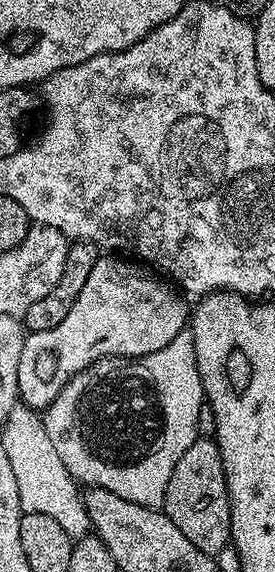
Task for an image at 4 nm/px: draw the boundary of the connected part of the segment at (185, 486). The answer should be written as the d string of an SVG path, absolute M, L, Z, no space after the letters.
M198 437L187 451L183 451L179 463L175 463L175 471L171 471L171 483L167 483L163 511L199 551L218 555L227 549L230 544L231 507L223 459L216 440Z

